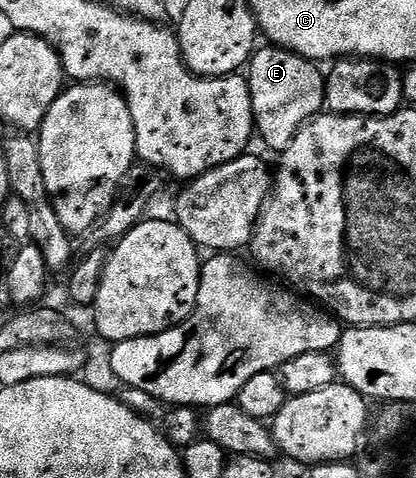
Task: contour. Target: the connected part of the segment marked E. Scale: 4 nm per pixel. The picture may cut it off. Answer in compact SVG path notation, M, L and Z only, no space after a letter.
M270 43L264 44L264 46L264 49L263 46L256 48L255 52L251 54L250 62L245 69L245 76L253 103L253 119L258 136L263 136L263 141L269 148L281 151L291 141L292 135L300 128L303 121L310 120L324 108L323 79L325 73L316 62L301 56L300 53L294 53L291 49L281 49Z

